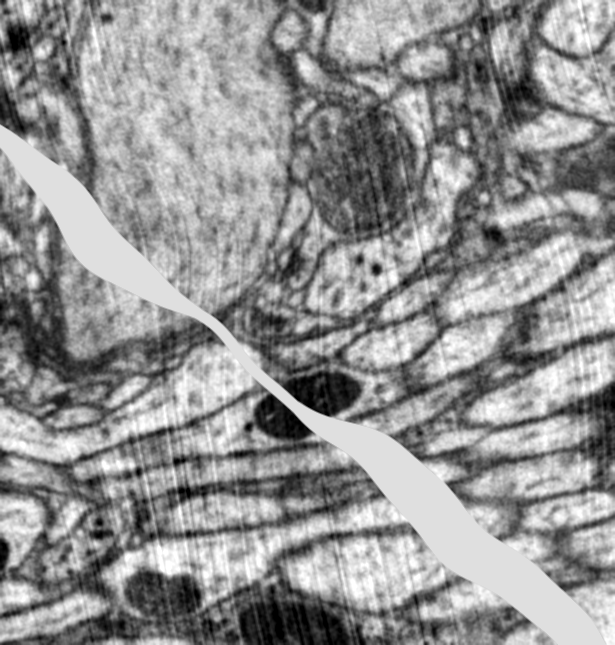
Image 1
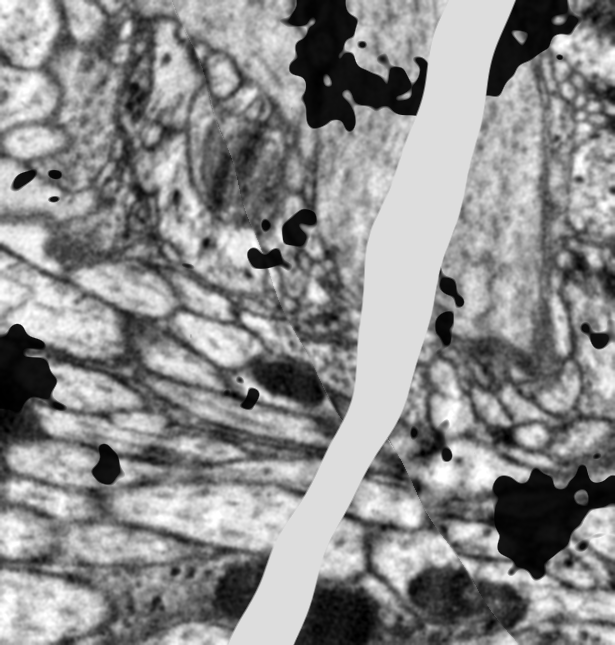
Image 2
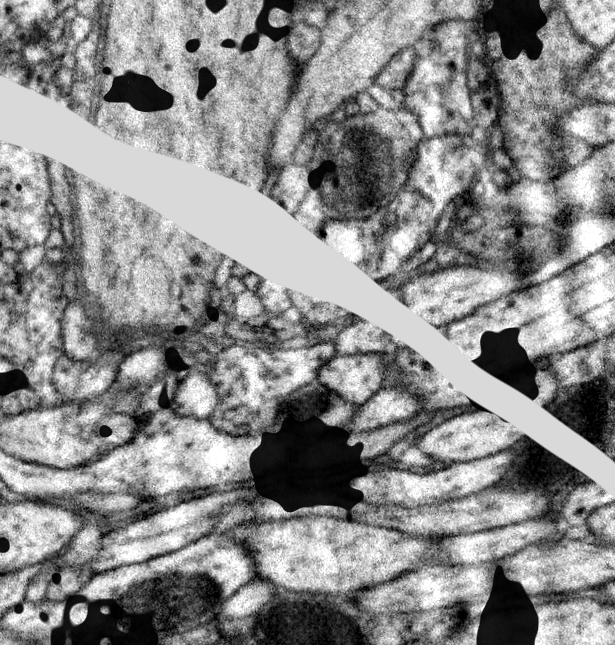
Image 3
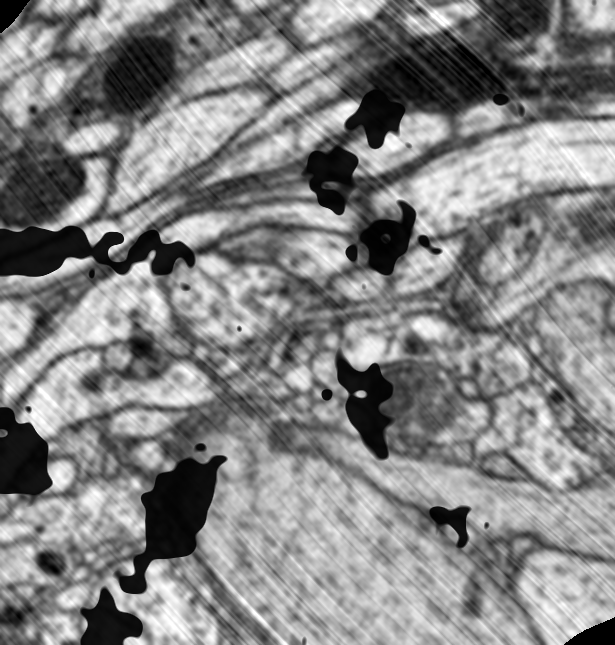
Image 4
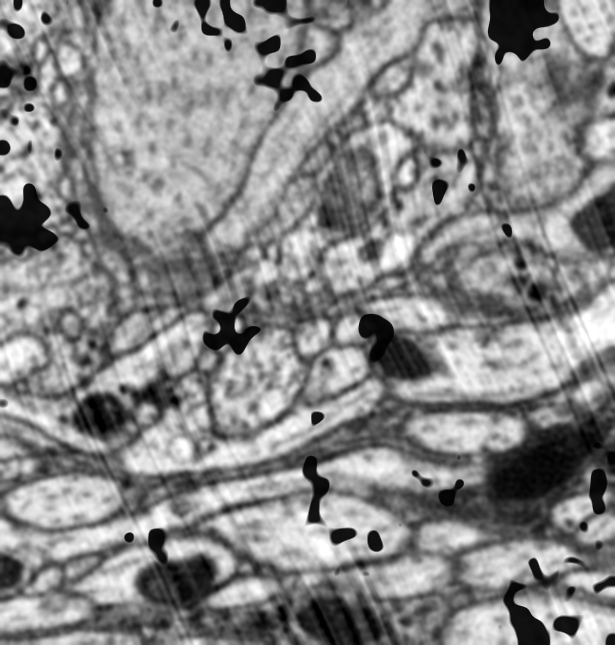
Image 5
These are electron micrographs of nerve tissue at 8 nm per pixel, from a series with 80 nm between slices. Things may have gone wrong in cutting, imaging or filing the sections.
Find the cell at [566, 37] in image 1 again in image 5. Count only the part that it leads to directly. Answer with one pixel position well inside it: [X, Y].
[592, 8]

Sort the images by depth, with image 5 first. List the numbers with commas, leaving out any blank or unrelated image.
5, 4, 3, 2, 1

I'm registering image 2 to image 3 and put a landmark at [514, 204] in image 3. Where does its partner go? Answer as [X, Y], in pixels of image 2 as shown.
[95, 210]

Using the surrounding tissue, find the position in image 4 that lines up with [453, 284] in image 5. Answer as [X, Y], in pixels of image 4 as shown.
[465, 275]

